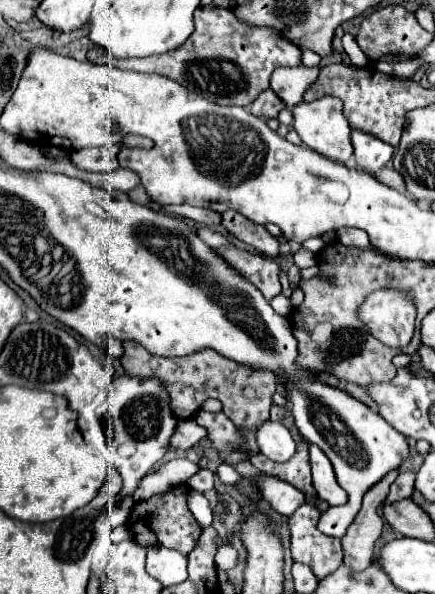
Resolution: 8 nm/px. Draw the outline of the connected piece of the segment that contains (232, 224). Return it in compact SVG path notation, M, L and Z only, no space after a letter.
M232 211L222 213L222 225L228 229L230 235L234 235L236 239L254 247L260 255L266 255L266 257L280 255L280 241L276 237L272 237L262 225L248 221L244 215L238 215Z

